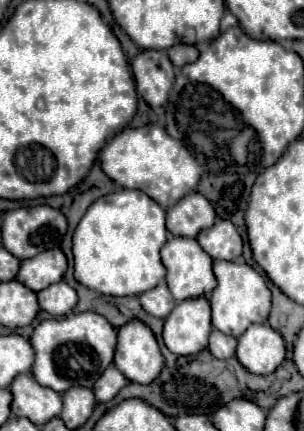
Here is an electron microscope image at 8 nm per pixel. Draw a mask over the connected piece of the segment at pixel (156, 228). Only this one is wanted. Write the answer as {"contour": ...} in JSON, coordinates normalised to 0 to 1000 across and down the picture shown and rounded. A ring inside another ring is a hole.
{"contour":[[[401,439],[316,462],[243,541],[243,638],[250,647],[342,684],[454,684],[539,652],[526,578],[553,555],[539,485],[474,443]]]}

